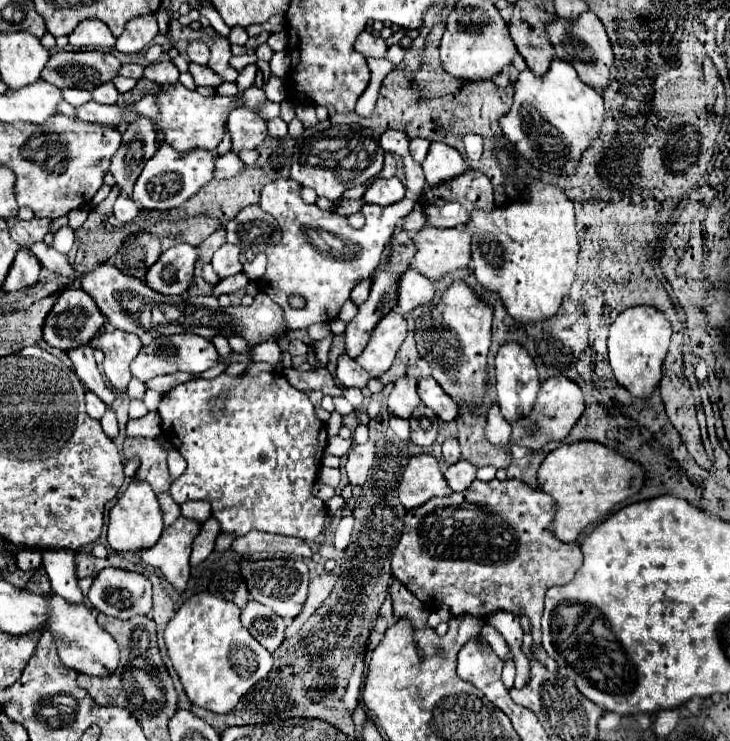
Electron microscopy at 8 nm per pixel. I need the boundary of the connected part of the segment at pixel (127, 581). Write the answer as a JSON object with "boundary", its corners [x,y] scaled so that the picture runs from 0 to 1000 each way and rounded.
{"boundary":[[[147,765],[130,776],[119,806],[136,827],[177,835],[182,830],[201,830],[207,825],[207,803],[210,792],[199,776]]]}

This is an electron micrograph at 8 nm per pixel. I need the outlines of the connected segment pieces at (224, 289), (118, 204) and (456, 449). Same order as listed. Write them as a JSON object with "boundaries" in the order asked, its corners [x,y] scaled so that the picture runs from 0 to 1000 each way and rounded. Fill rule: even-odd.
{"boundaries":[[[[325,368],[325,371],[308,374],[308,377],[303,377],[303,379],[295,385],[292,401],[300,401],[300,398],[305,398],[305,395],[314,398],[314,395],[319,395],[319,393],[327,393],[327,390],[333,390],[338,382],[341,382],[341,377],[336,374],[336,368]]],[[[163,263],[163,269],[158,271],[158,293],[160,293],[163,298],[168,298],[168,301],[177,301],[177,298],[182,298],[188,290],[190,290],[190,279],[185,277],[185,271],[177,269],[177,266]]],[[[612,592],[607,598],[607,619],[612,628],[621,628],[632,619],[632,603],[629,603],[626,592]]]]}

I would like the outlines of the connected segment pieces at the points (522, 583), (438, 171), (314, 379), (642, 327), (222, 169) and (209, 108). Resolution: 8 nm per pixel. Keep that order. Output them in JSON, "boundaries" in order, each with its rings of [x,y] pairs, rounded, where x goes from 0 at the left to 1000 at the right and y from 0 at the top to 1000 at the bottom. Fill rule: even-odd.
{"boundaries":[[[[673,646],[673,649],[648,649],[637,663],[632,665],[618,665],[612,671],[599,671],[599,673],[590,673],[585,679],[579,679],[574,687],[563,687],[558,695],[555,695],[555,711],[552,711],[552,722],[547,727],[547,735],[538,746],[538,754],[536,754],[536,771],[538,771],[538,779],[544,779],[574,811],[579,811],[585,819],[599,819],[604,814],[615,816],[618,819],[618,827],[623,833],[629,830],[651,830],[651,833],[659,833],[659,835],[667,835],[673,827],[689,822],[689,825],[700,825],[705,830],[711,827],[719,827],[725,835],[727,835],[727,860],[730,860],[730,868],[733,870],[741,870],[741,830],[744,830],[744,803],[747,798],[755,792],[755,789],[777,789],[790,768],[796,765],[796,757],[799,757],[799,749],[796,749],[796,741],[790,733],[768,733],[766,727],[760,727],[752,717],[752,703],[760,698],[760,676],[755,668],[749,665],[741,665],[738,660],[727,660],[722,652],[716,649],[703,649],[703,646],[692,646],[692,649],[684,649],[684,646]]],[[[590,193],[588,206],[579,217],[582,242],[588,250],[601,250],[618,239],[632,236],[640,228],[642,225],[626,201],[618,201],[615,196],[601,196],[601,193]]],[[[434,495],[432,501],[407,501],[407,498],[390,498],[388,506],[393,509],[393,514],[421,530],[421,528],[440,528],[442,533],[451,533],[451,536],[464,536],[467,533],[467,525],[456,517],[453,511],[453,503],[442,495]]],[[[862,414],[848,428],[834,444],[834,490],[842,503],[842,511],[851,522],[856,522],[867,536],[892,536],[897,525],[905,517],[908,501],[905,493],[914,479],[919,457],[919,439],[914,428],[908,428],[905,420],[895,414]]],[[[311,204],[305,209],[295,209],[295,239],[297,242],[316,242],[330,233],[333,217],[325,212],[322,204]]],[[[226,112],[226,115],[218,115],[218,120],[221,123],[210,128],[212,139],[218,144],[218,161],[210,161],[212,179],[215,179],[215,188],[212,188],[215,198],[229,193],[242,204],[262,204],[262,201],[295,204],[297,196],[303,193],[303,185],[305,185],[303,155],[319,134],[303,131],[303,128],[278,131],[270,123],[251,117],[248,112],[237,112],[237,115]]]]}

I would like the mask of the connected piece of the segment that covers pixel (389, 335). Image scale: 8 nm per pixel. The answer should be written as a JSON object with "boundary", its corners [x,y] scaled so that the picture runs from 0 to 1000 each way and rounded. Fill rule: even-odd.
{"boundary":[[[544,420],[530,422],[519,433],[519,439],[514,439],[500,474],[486,487],[508,509],[522,509],[527,501],[533,501],[555,452],[558,452],[555,430]]]}

